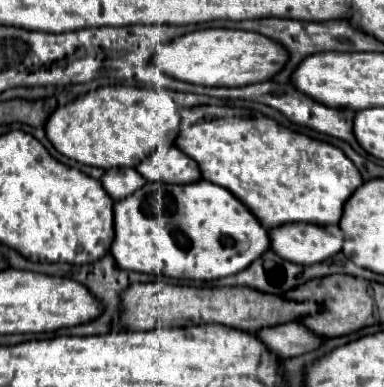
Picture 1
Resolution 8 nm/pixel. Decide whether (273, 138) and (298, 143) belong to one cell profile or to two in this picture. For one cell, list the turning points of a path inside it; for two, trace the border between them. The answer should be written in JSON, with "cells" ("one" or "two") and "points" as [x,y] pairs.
{"cells":"one","points":[[298,140]]}

